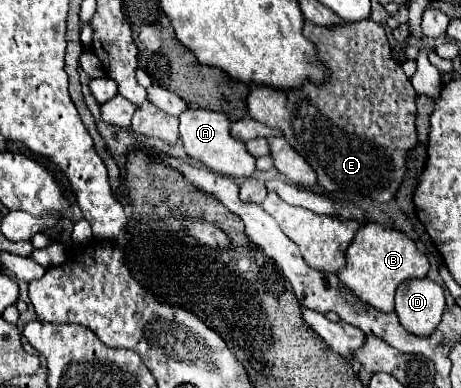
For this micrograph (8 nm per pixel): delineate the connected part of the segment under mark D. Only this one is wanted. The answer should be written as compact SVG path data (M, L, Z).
M430 278L404 280L396 290L396 314L400 324L416 336L430 336L440 324L444 308L444 290Z

